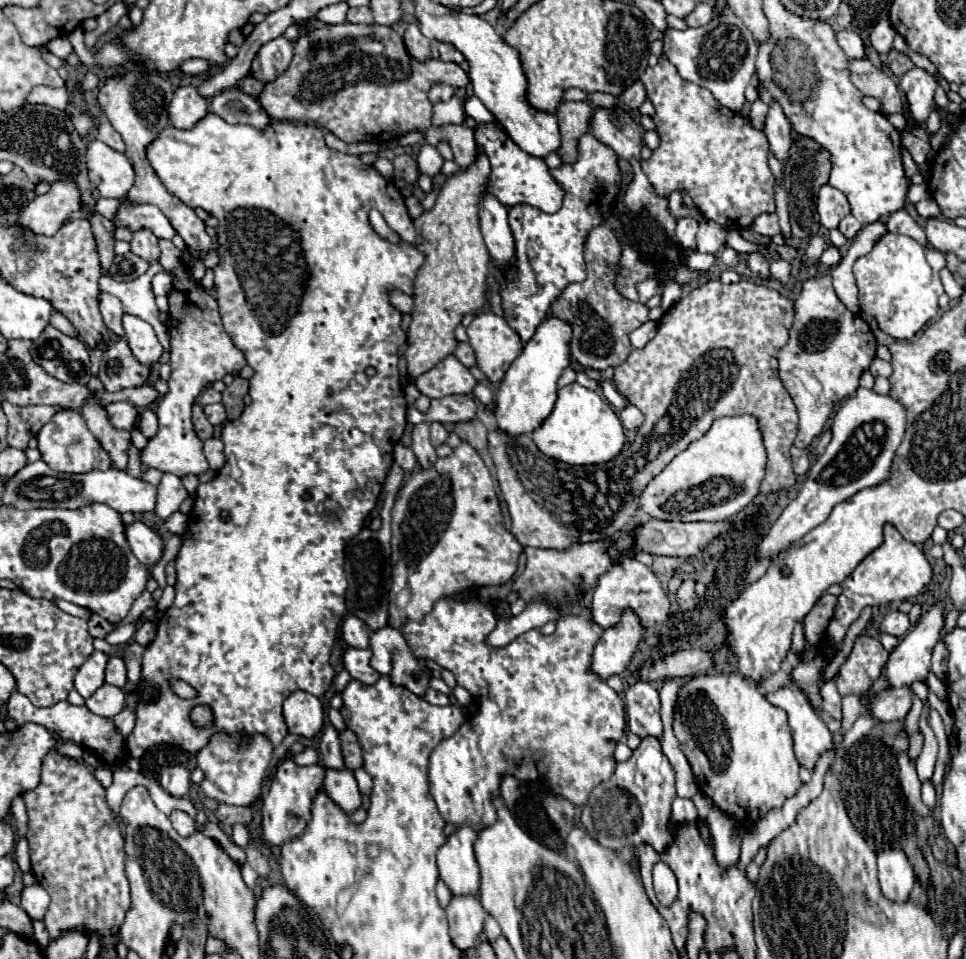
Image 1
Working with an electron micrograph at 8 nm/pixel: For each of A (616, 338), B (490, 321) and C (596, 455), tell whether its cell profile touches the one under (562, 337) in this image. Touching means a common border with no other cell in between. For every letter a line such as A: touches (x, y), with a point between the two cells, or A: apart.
A: touches (571, 332)
B: touches (511, 363)
C: touches (549, 414)

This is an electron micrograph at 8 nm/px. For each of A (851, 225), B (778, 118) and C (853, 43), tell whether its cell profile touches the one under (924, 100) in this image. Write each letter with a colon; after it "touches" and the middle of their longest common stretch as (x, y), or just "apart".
A: apart
B: apart
C: apart

